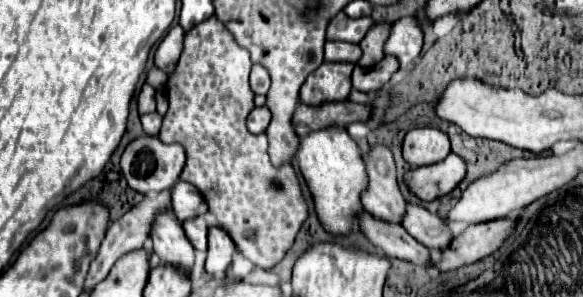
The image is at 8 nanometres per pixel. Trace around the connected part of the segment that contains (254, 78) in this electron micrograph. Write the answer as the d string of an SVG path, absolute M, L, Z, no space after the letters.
M254 66L252 74L250 74L250 86L254 90L254 94L268 94L270 90L270 76L262 66Z

